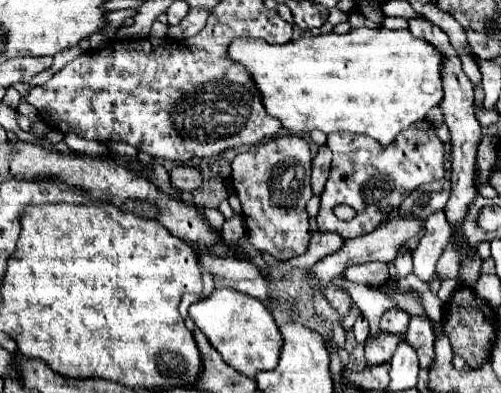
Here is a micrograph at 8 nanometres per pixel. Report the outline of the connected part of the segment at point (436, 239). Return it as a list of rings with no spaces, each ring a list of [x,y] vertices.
[[[439,210],[425,220],[425,232],[419,240],[417,248],[413,250],[413,274],[423,280],[431,282],[435,276],[435,262],[439,260],[445,244],[451,238],[451,226],[445,218],[445,212]]]

